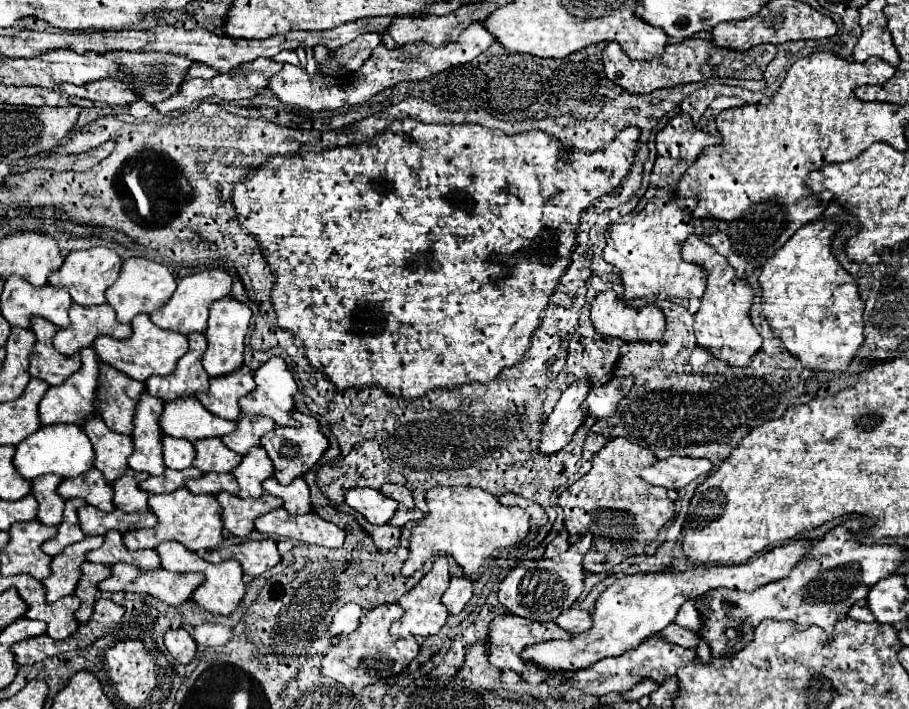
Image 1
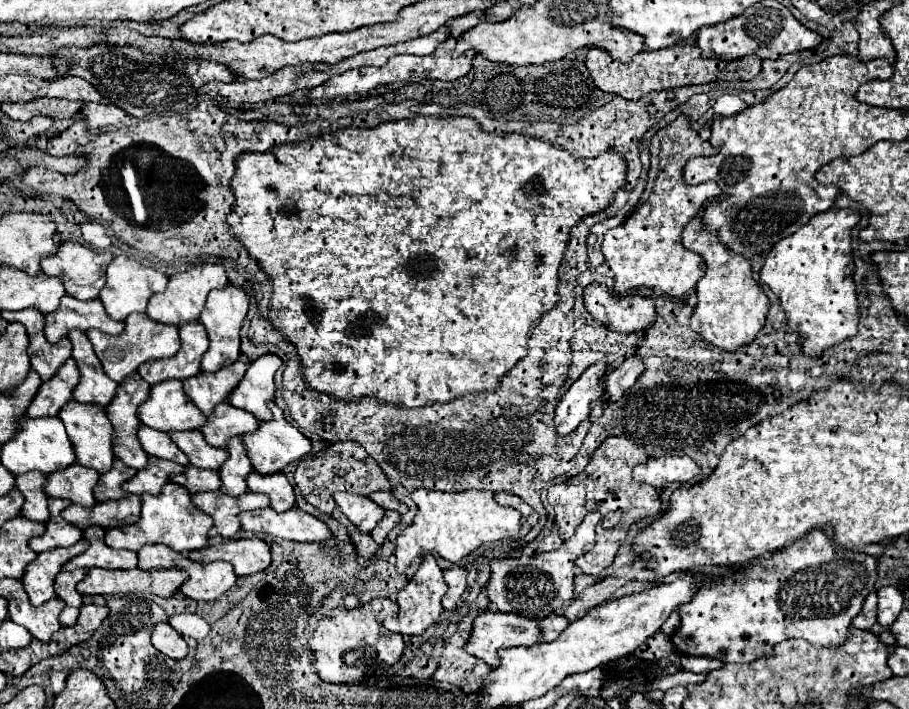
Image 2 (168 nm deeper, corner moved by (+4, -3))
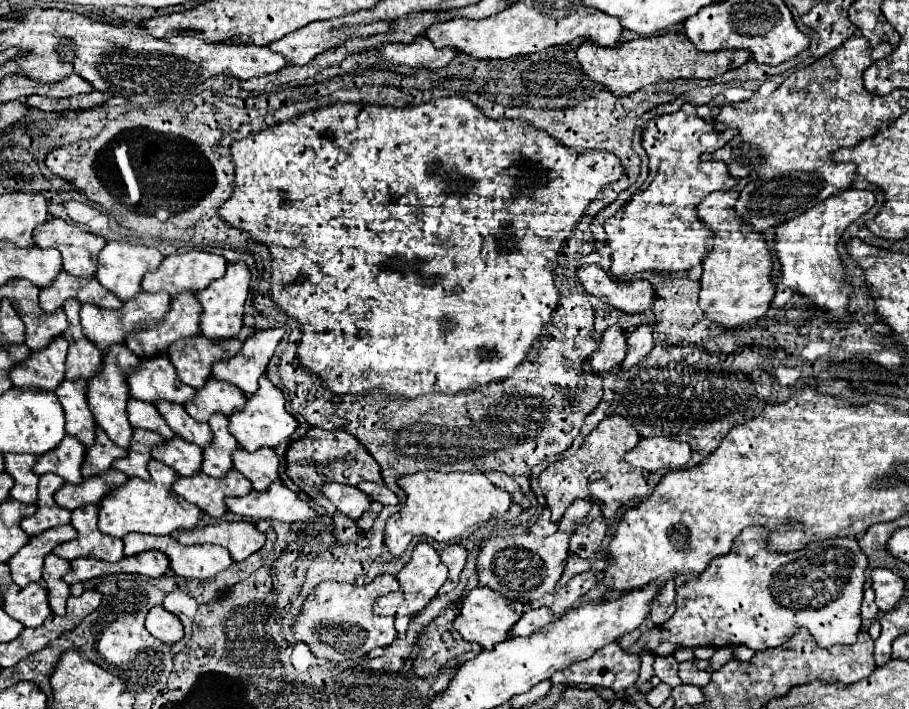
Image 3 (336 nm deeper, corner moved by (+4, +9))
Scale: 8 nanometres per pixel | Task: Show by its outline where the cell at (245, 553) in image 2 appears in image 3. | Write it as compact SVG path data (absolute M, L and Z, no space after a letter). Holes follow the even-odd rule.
M217 522L193 530L177 530L175 540L179 544L217 544L229 550L235 562L245 560L265 544L265 534L251 522Z

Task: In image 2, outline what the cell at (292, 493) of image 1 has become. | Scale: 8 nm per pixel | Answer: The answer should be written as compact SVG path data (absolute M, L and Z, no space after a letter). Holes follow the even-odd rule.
M253 472L247 478L247 486L251 492L263 492L271 498L271 508L277 512L285 512L295 508L295 492L285 474L275 474L275 476L259 476Z

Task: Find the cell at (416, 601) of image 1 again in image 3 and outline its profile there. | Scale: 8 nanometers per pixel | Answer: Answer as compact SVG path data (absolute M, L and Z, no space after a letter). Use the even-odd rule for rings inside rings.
M419 542L411 554L411 560L401 568L397 574L399 580L399 590L391 592L375 602L375 614L379 616L415 616L421 612L431 598L437 594L437 590L443 586L447 580L447 566L439 560L437 550L429 542Z

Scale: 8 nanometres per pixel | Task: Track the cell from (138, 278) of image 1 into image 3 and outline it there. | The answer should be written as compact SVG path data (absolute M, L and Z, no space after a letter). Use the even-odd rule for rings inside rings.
M107 242L105 248L99 252L97 272L95 278L107 290L115 292L115 296L123 302L131 300L137 292L141 292L141 278L145 272L153 272L163 262L163 254L157 248L147 248L143 244L129 244L129 242Z

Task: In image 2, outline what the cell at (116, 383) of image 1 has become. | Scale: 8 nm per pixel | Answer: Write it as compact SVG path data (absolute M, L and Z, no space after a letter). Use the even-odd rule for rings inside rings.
M71 332L69 340L73 344L73 358L81 370L79 388L75 388L75 400L81 404L97 404L101 408L109 406L115 398L117 386L101 368L99 358L93 352L93 346L85 332Z

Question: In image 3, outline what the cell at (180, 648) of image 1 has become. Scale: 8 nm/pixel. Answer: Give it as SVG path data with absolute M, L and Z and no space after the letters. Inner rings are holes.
M153 606L145 618L145 626L147 630L159 638L161 642L167 642L167 644L175 644L183 638L183 624L181 620L167 612L163 606Z

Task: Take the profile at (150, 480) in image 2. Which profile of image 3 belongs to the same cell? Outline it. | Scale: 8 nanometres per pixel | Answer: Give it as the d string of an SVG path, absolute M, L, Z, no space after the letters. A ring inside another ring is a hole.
M133 428L133 438L131 438L131 446L127 450L127 456L121 460L115 460L111 464L111 468L115 466L115 470L143 480L149 480L149 472L147 472L147 462L151 460L151 448L165 442L163 436L159 436L157 432L147 432L141 428Z

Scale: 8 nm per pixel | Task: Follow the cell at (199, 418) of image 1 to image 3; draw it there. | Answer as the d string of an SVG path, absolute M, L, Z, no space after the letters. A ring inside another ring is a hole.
M167 354L141 358L139 366L127 372L129 394L143 402L169 400L185 404L195 396L195 390L177 378L177 372Z

